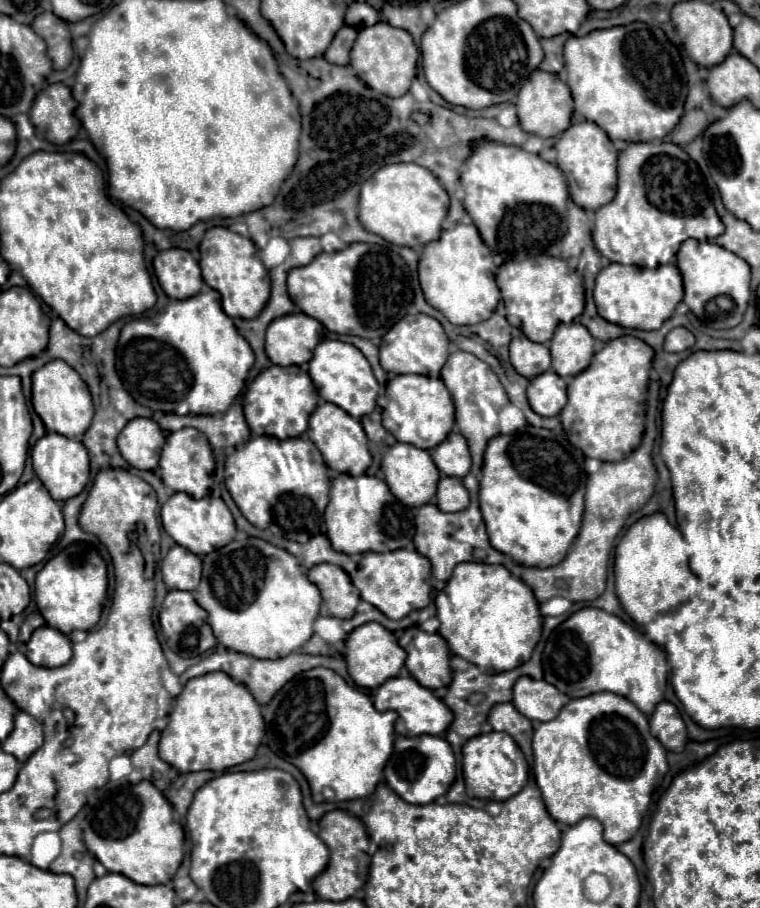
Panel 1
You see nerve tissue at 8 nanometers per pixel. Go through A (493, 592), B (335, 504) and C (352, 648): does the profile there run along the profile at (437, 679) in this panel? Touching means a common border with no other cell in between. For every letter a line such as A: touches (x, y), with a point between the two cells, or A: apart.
A: touches (446, 641)
B: apart
C: touches (402, 649)

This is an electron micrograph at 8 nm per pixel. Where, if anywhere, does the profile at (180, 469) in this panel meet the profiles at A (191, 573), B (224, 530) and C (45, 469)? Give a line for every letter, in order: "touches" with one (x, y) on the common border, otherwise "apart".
A: apart
B: touches (191, 495)
C: apart

